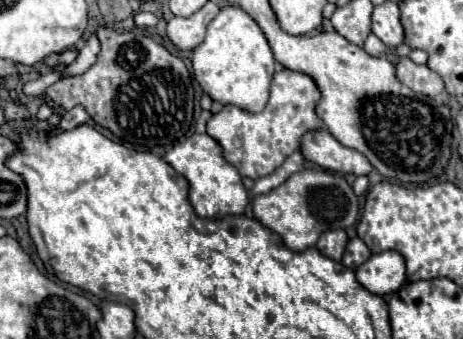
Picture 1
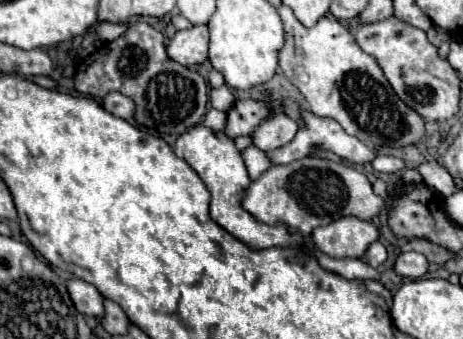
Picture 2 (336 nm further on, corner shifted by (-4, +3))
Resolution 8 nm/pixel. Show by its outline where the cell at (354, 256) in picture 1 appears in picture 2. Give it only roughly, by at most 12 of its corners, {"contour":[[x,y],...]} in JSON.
{"contour":[[379,241],[371,243],[361,261],[379,267],[387,251]]}

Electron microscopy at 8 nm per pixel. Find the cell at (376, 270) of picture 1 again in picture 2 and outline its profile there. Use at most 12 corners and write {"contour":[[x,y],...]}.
{"contour":[[415,251],[401,253],[393,271],[419,279],[427,273],[427,259]]}

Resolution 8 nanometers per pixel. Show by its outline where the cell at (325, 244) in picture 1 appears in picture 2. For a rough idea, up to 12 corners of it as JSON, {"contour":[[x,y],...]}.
{"contour":[[341,217],[311,233],[329,257],[361,257],[373,223]]}

